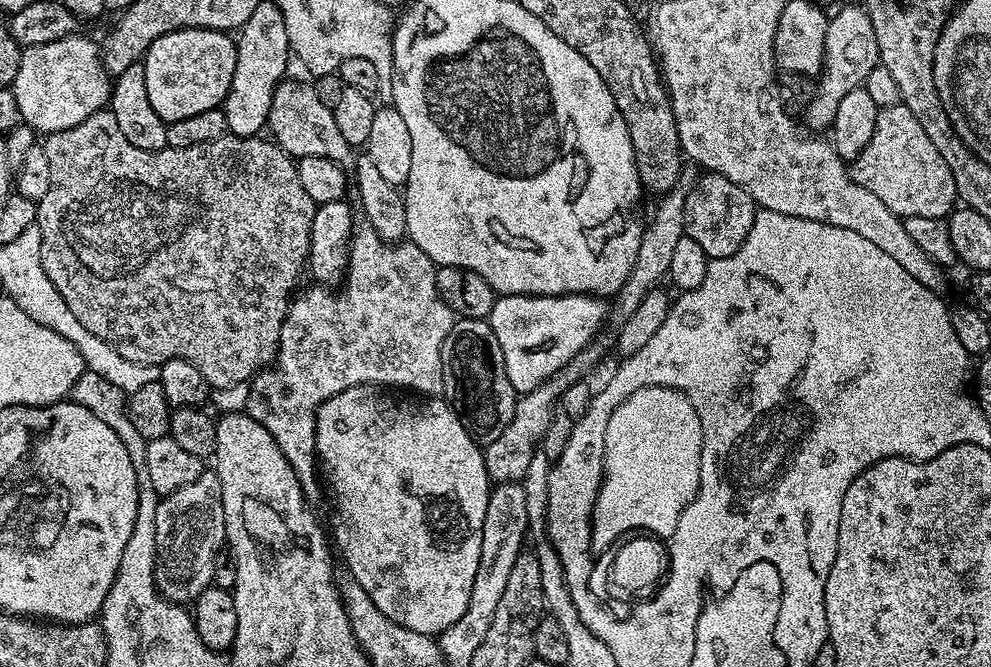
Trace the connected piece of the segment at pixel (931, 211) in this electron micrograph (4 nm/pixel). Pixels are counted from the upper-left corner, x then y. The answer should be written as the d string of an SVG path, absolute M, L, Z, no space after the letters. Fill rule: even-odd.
M902 103L877 111L874 135L866 144L866 150L856 156L854 168L855 179L861 186L871 188L885 206L901 218L917 216L939 220L953 211L952 203L958 200L954 174L950 174L946 158L938 154L938 146L934 146L926 130L922 130L922 122Z

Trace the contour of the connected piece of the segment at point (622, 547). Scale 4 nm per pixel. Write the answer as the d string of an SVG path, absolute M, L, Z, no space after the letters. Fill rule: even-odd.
M629 530L614 548L604 550L598 558L588 558L588 569L582 571L584 577L584 594L592 596L590 602L594 602L596 592L596 605L592 608L596 612L604 612L612 623L631 615L637 616L640 608L648 608L648 604L656 604L666 591L666 585L673 574L672 566L677 559L677 544L658 544L658 538L638 538L636 530Z

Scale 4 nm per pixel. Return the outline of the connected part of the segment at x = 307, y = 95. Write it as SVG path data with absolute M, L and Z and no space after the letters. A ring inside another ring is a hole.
M291 78L281 80L274 90L267 127L270 132L272 128L271 139L293 158L317 156L344 162L350 152L346 138L342 138L338 130L338 122L334 122L331 108L326 107L318 98L311 83L303 84L302 81Z

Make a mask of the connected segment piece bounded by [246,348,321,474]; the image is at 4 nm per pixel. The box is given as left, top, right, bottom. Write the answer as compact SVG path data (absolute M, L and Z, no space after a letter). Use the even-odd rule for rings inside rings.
M280 348L276 352L274 366L259 373L251 381L250 395L248 398L247 415L254 417L265 430L278 442L278 446L282 450L282 454L290 463L292 468L298 474L305 474L317 463L316 454L316 412L321 404L312 404L312 400L292 400L292 388L288 388L288 376L284 376L284 351Z

